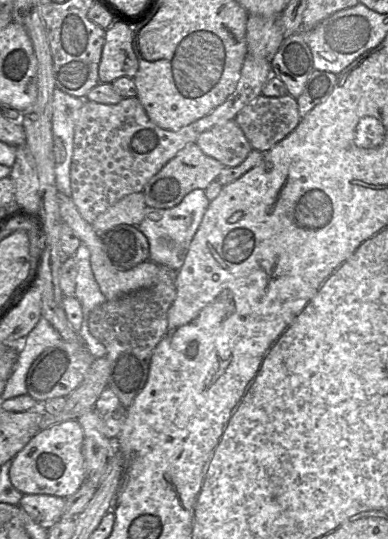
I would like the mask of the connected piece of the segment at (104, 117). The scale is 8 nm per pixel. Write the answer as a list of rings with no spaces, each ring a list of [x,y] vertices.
[[[247,54],[234,92],[210,114],[178,131],[165,130],[154,124],[137,97],[123,98],[119,103],[109,105],[84,100],[74,127],[74,147],[70,166],[71,199],[81,217],[92,224],[101,213],[123,197],[143,192],[148,181],[186,145],[195,143],[201,133],[227,121],[235,120],[236,115],[246,105],[262,95],[262,88],[271,75],[271,60]]]

